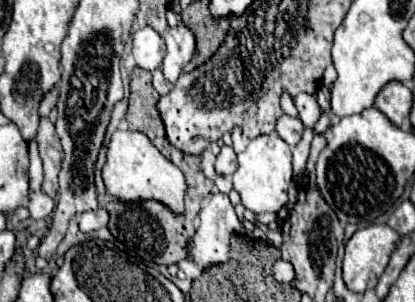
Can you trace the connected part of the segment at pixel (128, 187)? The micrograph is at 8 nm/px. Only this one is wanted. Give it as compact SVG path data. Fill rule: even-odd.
M116 130L112 134L108 146L108 162L104 166L102 178L112 196L124 202L140 202L140 200L156 200L162 202L174 214L184 212L184 196L186 196L186 178L182 170L164 158L156 146L142 134L132 130Z

